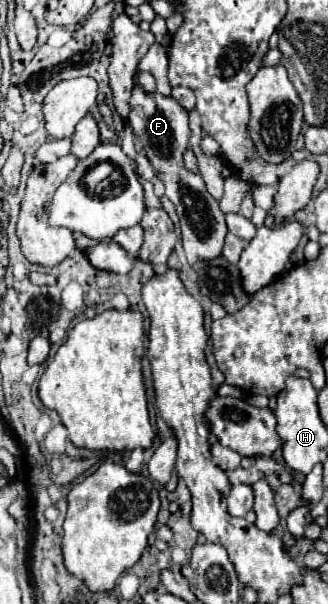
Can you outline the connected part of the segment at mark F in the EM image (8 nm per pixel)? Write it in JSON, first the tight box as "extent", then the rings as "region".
{"extent":[128,84,226,264],"region":[[[134,84],[128,122],[134,128],[134,134],[138,134],[146,150],[146,156],[154,164],[156,172],[164,178],[166,196],[176,206],[176,212],[180,216],[180,232],[182,232],[182,244],[184,244],[188,264],[194,264],[198,260],[210,262],[218,258],[222,254],[222,246],[226,238],[224,214],[218,208],[218,202],[208,194],[206,184],[202,182],[202,176],[188,172],[182,162],[182,156],[188,148],[188,138],[190,138],[188,112],[182,110],[182,106],[178,106],[178,102],[174,102],[172,96],[162,96],[160,92],[146,92],[142,84]]]}

